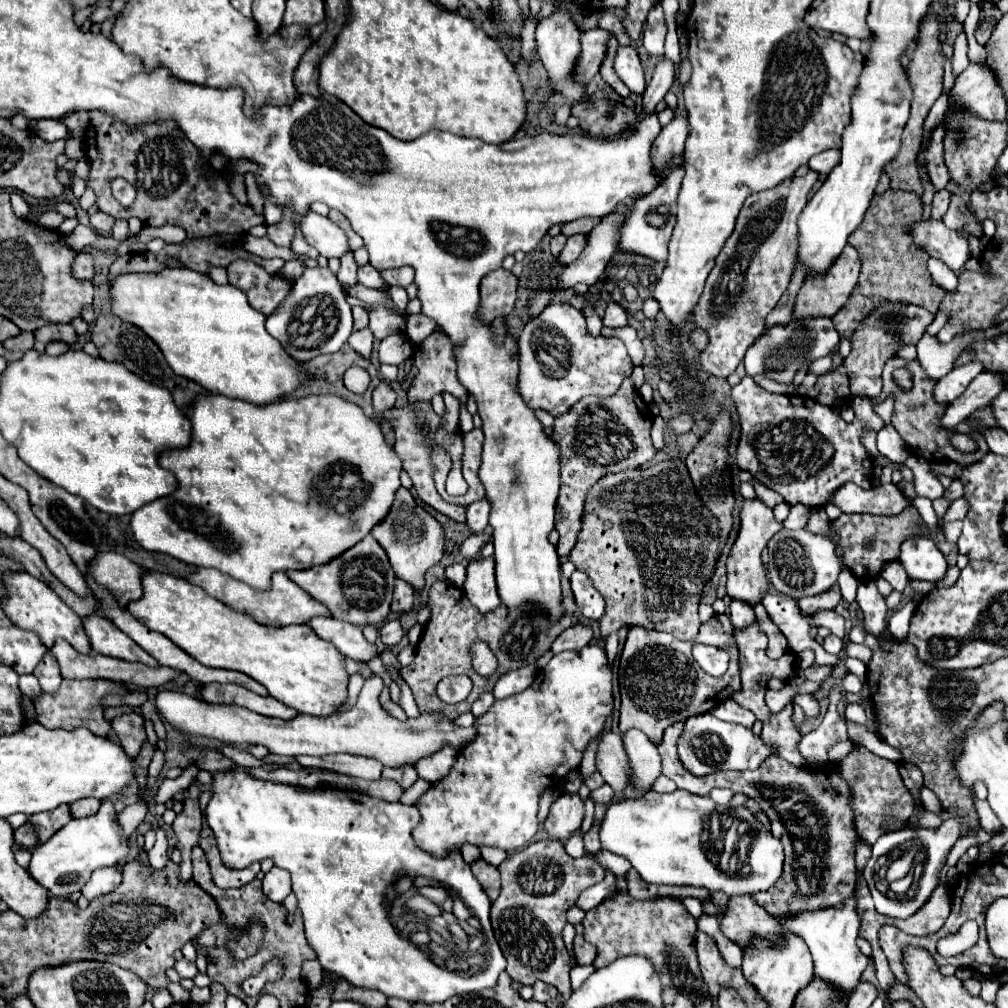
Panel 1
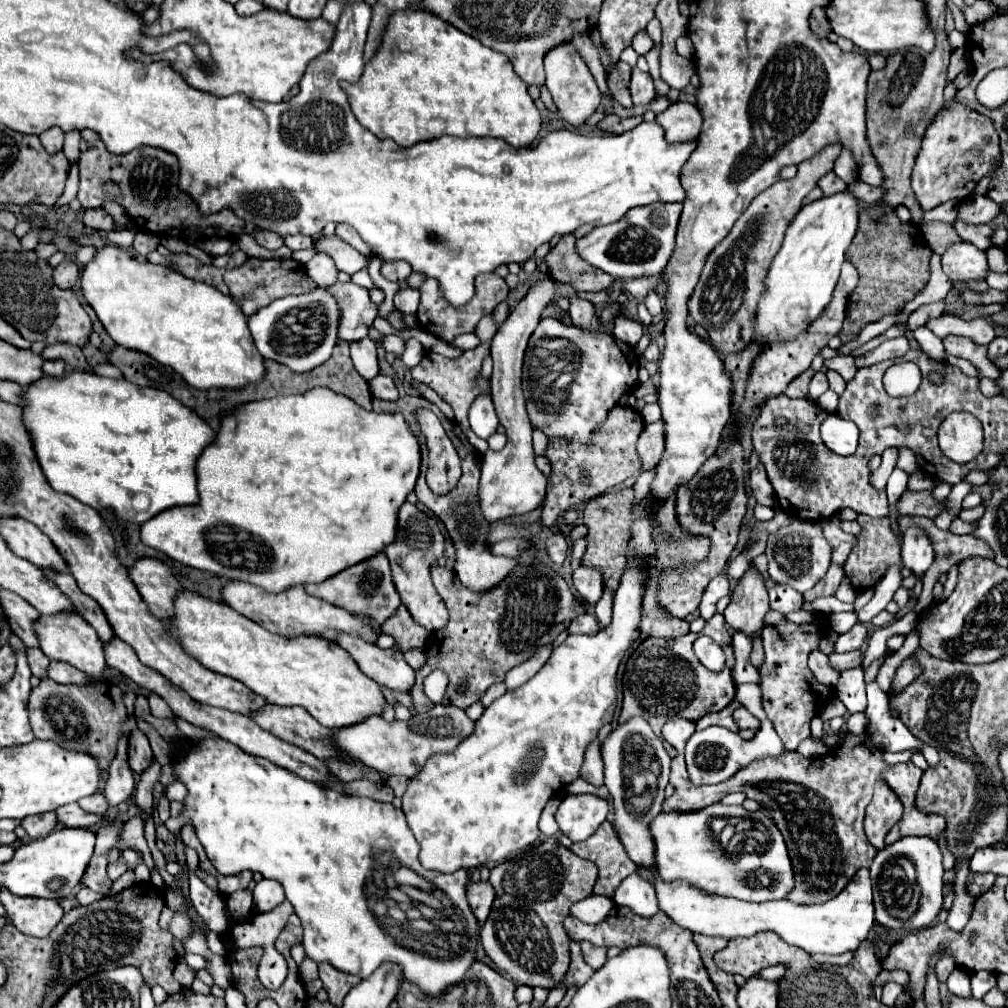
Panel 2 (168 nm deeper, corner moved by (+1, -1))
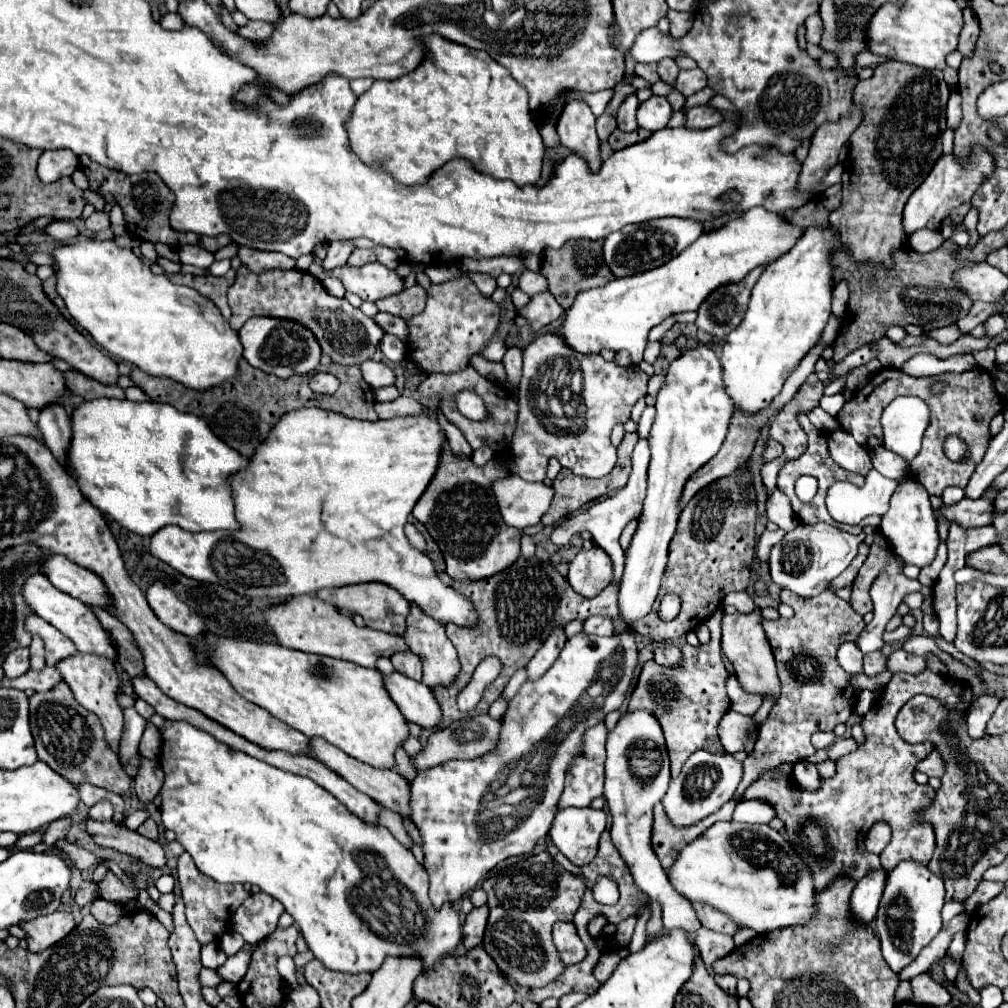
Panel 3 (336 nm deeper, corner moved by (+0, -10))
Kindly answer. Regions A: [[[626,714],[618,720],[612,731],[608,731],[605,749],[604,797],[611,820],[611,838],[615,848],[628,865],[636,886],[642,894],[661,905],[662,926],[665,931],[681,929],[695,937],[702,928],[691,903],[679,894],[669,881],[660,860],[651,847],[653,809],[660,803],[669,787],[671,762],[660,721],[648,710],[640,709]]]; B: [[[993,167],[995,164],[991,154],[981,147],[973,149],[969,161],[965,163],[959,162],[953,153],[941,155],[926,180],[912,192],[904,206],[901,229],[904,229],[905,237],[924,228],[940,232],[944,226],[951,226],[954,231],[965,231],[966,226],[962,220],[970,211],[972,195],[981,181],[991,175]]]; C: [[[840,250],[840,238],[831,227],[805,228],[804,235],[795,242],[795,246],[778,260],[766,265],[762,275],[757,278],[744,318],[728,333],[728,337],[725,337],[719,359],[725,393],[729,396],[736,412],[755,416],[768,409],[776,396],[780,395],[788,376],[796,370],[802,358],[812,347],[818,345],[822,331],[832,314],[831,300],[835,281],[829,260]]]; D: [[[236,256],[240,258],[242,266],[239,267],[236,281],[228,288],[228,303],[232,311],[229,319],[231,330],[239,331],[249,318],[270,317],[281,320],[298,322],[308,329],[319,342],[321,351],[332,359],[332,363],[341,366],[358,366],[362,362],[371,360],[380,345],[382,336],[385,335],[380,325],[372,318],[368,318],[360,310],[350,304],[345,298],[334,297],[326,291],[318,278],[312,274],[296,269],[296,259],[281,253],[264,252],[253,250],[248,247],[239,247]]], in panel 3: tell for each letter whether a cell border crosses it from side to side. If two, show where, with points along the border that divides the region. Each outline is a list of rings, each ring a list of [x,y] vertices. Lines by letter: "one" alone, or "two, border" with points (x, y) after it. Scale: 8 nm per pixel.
A: one
B: one
C: one
D: two, border (242, 265), (256, 273), (275, 268), (295, 269)

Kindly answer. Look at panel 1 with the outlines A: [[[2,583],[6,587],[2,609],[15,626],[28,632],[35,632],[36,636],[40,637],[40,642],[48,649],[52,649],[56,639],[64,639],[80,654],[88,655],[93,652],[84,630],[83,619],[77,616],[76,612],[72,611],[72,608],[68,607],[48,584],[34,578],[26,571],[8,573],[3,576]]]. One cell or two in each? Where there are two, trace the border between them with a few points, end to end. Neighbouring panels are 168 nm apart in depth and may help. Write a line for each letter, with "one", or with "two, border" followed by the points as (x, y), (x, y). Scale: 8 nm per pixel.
A: one

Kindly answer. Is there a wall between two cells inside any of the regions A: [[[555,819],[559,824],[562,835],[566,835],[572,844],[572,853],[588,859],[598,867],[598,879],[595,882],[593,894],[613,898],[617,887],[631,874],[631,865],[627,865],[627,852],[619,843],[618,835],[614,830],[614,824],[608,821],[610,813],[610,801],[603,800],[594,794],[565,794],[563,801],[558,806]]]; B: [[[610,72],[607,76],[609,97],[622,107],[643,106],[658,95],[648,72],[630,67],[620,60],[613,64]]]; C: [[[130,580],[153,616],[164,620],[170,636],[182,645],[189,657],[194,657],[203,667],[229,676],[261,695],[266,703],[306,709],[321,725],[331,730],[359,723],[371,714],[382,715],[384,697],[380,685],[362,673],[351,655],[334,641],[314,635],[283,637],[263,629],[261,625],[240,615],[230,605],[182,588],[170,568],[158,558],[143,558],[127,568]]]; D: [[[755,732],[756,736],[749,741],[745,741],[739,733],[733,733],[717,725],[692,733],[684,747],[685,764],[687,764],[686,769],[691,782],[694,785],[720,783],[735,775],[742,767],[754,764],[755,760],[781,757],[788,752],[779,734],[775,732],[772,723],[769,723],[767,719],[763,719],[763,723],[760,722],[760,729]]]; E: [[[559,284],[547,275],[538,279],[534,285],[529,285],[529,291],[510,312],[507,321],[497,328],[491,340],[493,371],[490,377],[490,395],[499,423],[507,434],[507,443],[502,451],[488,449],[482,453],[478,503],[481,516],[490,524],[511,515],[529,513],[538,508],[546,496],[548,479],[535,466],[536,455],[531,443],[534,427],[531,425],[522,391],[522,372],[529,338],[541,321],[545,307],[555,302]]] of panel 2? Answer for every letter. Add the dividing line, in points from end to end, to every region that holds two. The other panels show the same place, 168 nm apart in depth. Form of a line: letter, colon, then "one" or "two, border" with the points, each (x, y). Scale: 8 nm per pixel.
A: two, border (607, 820), (583, 840), (572, 843)
B: two, border (632, 67), (628, 90), (633, 105)
C: two, border (182, 588), (173, 598), (172, 616), (165, 621)
D: one
E: one

